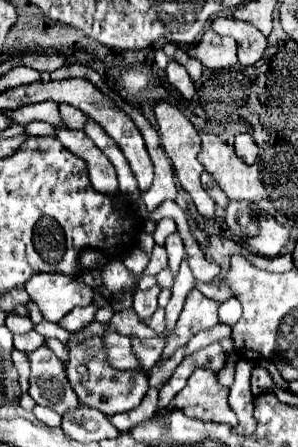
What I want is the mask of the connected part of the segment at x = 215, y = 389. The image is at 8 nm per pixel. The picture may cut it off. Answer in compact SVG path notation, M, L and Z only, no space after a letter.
M199 368L191 374L187 386L179 394L175 394L175 398L169 402L169 406L159 408L159 414L165 416L165 424L167 424L167 416L171 414L171 410L183 410L183 414L187 414L189 418L197 418L203 422L225 422L229 426L237 426L237 416L229 408L227 398L229 398L229 390L217 382L217 374L211 370Z

